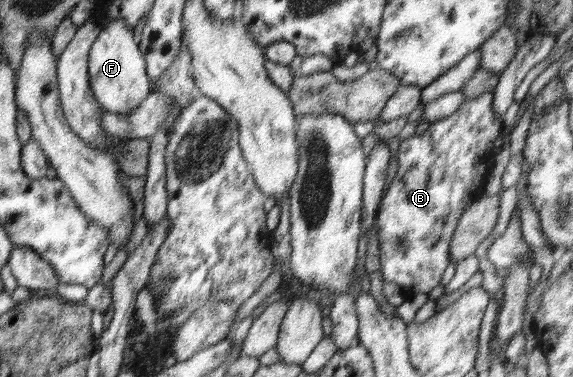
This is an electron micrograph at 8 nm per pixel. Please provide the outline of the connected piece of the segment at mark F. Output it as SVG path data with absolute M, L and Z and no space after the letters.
M124 19L110 21L102 27L89 52L88 74L92 94L99 106L108 113L132 112L150 94L144 57L139 43L134 40L134 28L127 25Z

